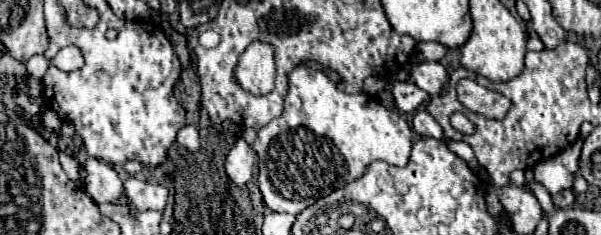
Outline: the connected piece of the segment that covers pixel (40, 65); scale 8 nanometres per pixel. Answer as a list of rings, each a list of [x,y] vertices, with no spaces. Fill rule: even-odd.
[[[35,55],[35,57],[31,57],[31,59],[25,63],[25,67],[27,67],[27,71],[29,71],[33,77],[41,79],[41,77],[45,75],[47,67],[49,67],[49,61],[47,61],[43,55]]]

